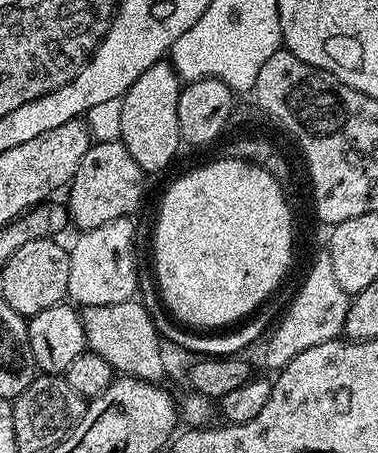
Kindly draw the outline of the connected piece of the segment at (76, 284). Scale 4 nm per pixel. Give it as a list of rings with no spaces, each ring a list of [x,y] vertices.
[[[127,216],[114,218],[114,222],[106,222],[106,226],[89,228],[79,233],[73,244],[70,244],[70,286],[67,299],[81,309],[90,306],[110,306],[118,302],[133,299],[136,293],[136,228]]]

